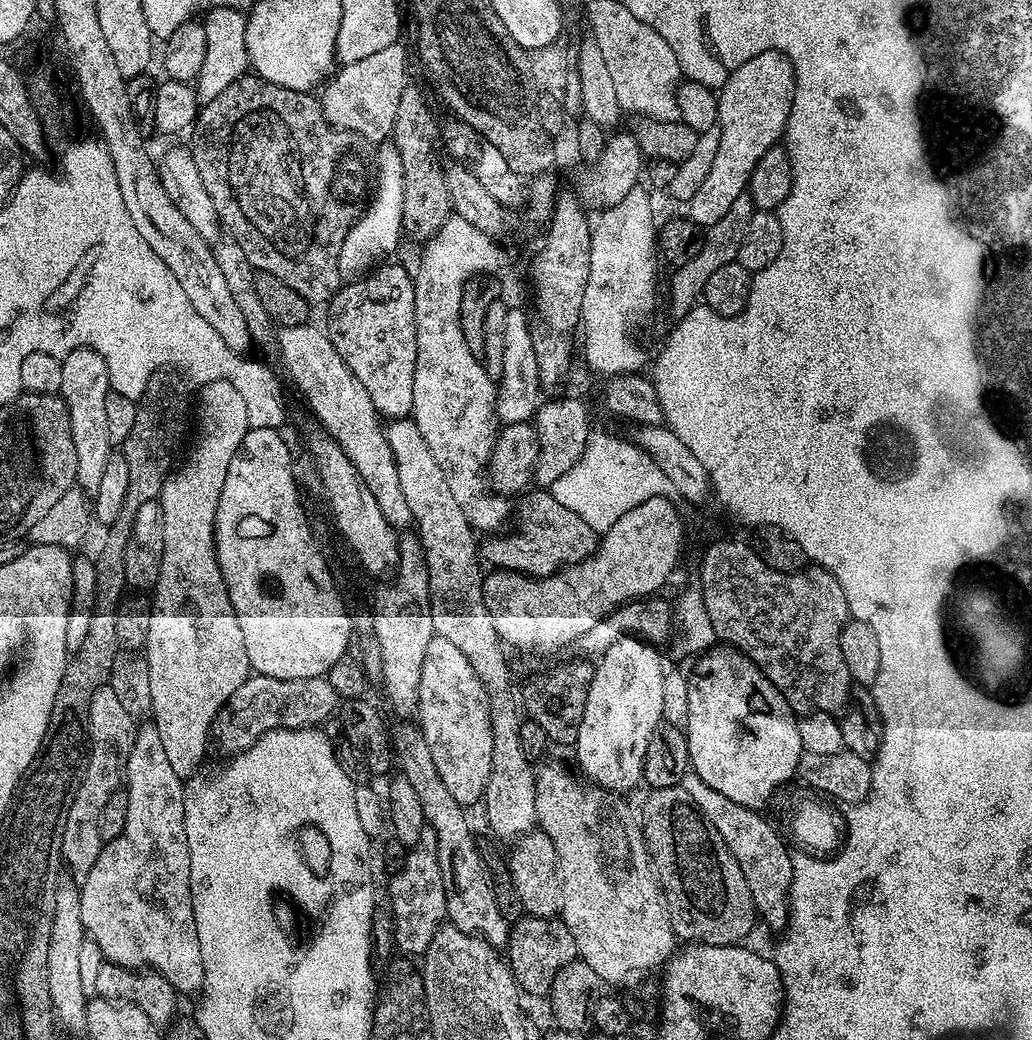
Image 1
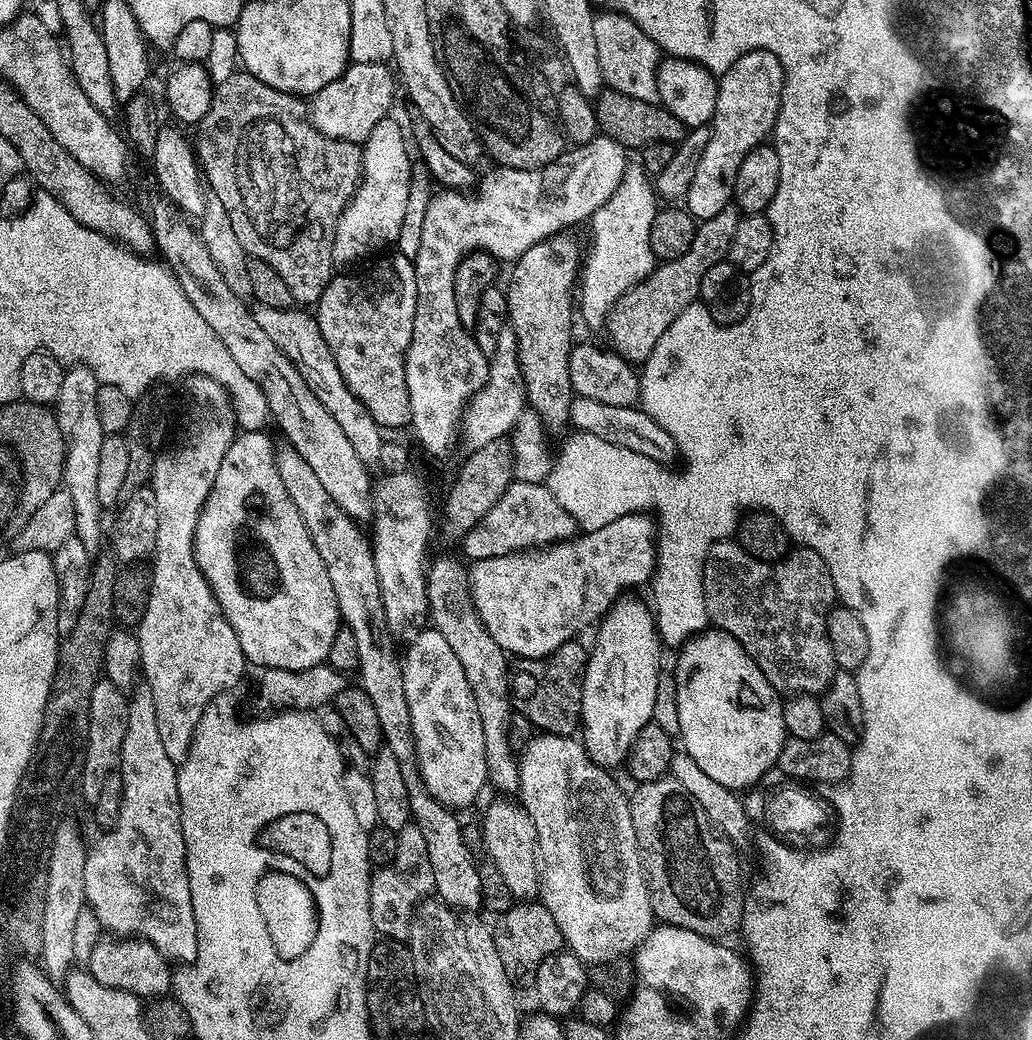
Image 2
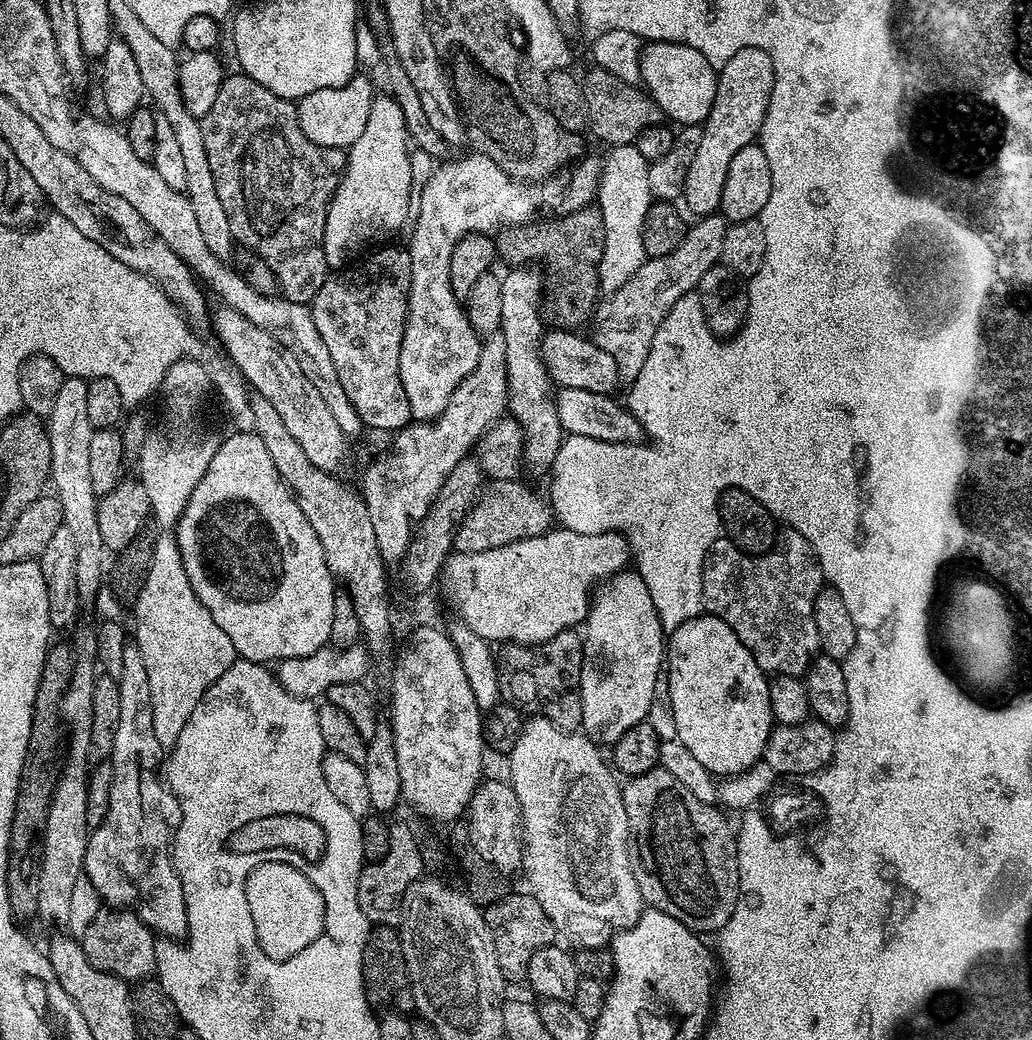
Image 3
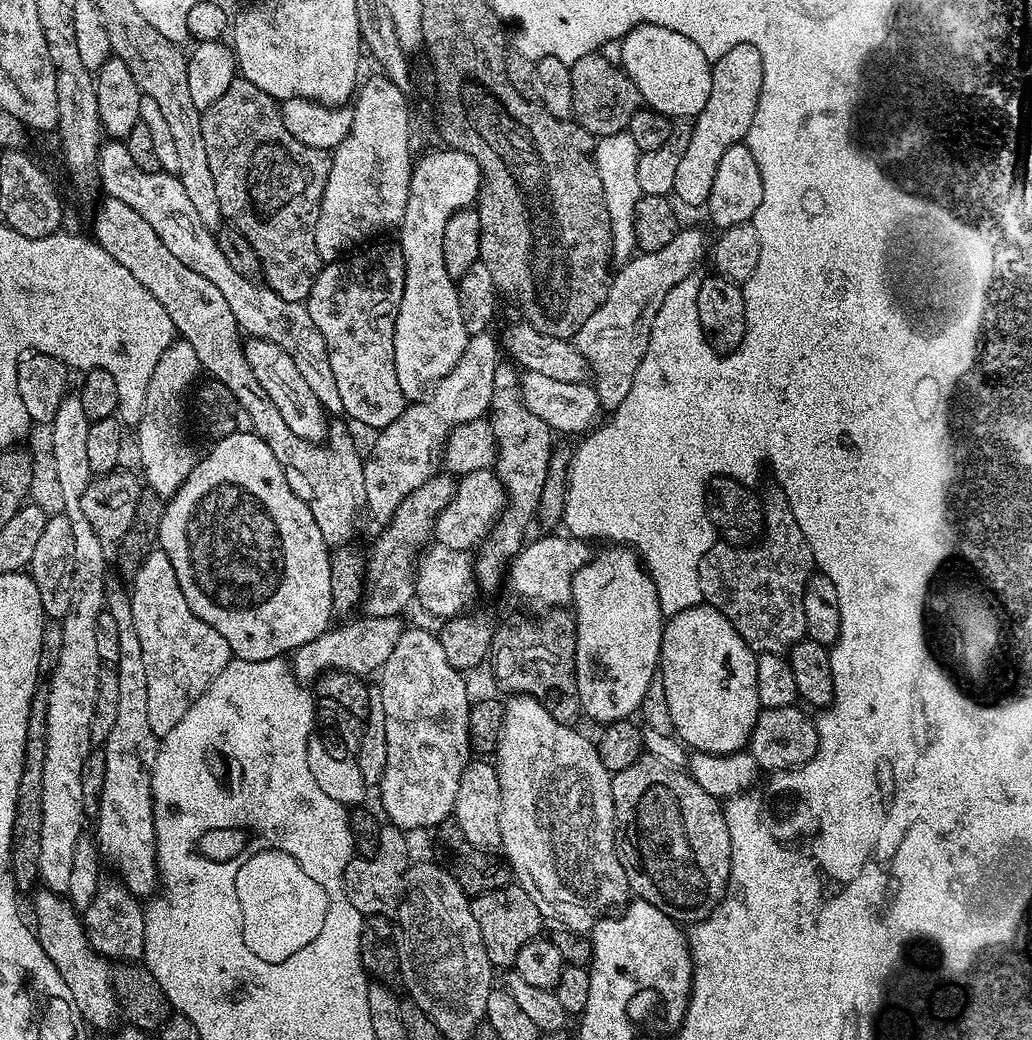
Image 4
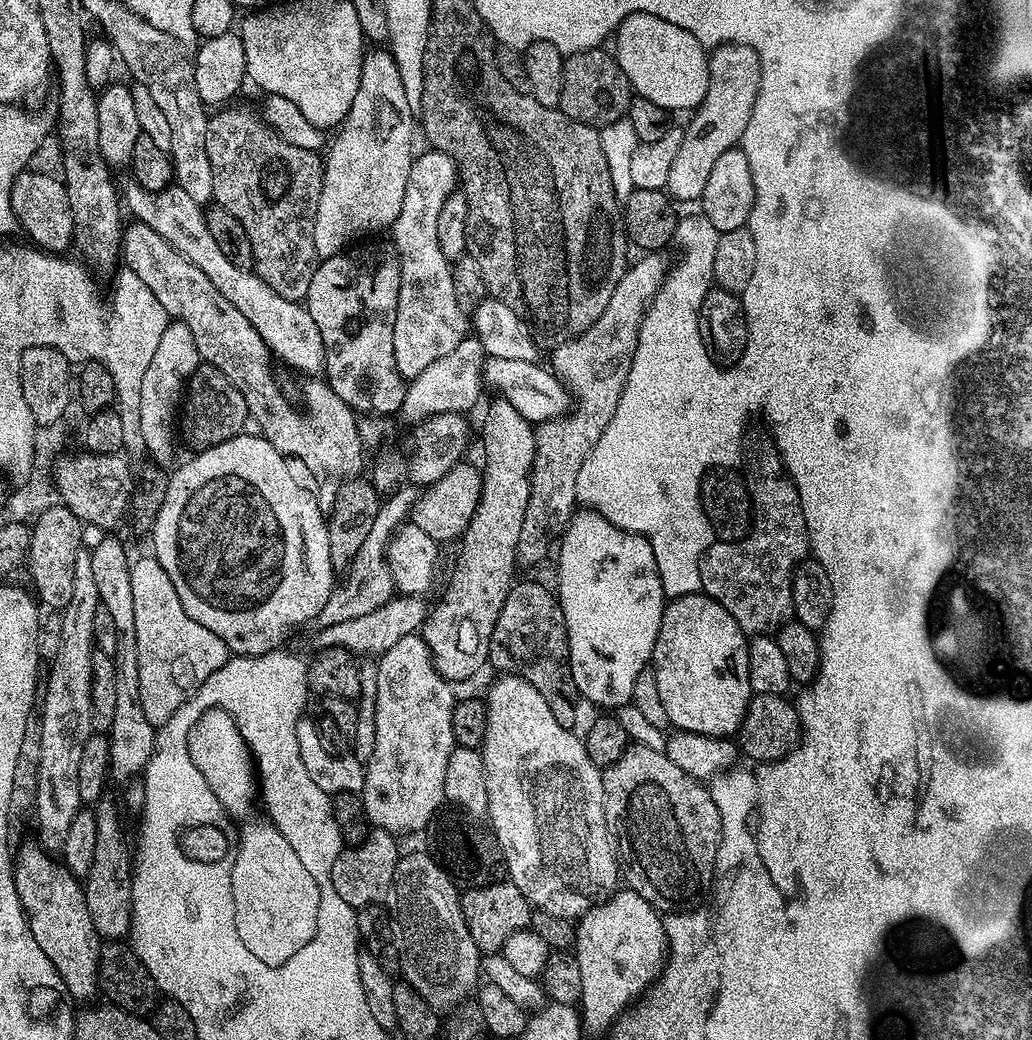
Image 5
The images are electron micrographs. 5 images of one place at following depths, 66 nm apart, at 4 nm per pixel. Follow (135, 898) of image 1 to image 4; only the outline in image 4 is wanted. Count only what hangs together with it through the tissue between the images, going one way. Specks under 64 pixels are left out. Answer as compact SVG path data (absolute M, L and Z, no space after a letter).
M106 580L104 607L118 625L120 652L116 663L118 678L118 719L114 730L102 745L106 762L106 778L102 782L100 813L94 818L94 839L99 855L112 863L121 884L137 898L148 898L157 891L156 871L156 805L152 803L152 767L156 761L158 737L150 730L150 714L146 710L146 661L142 659L142 642L134 630L132 598L125 581Z

